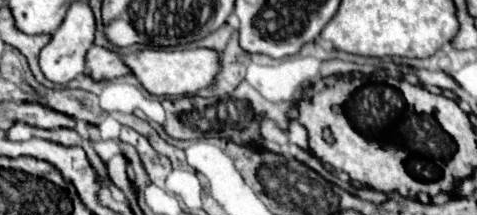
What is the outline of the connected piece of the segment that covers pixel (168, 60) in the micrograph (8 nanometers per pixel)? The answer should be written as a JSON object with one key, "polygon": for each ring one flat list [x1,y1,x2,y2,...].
{"polygon":[[190,46,190,50,177,49,173,52,167,52,167,50,143,48,137,52,125,54,123,62,125,62,125,66,131,68,131,74,143,84,143,88,149,94,171,96,171,98,197,94,201,88,209,86,213,82,213,78,217,76,217,72,219,72,217,54,213,50,207,50,207,48,193,48,192,46]]}

